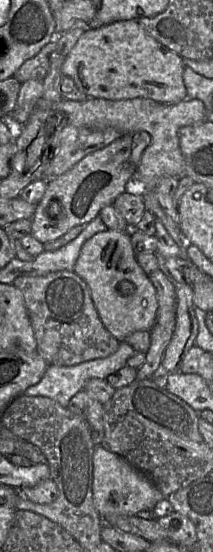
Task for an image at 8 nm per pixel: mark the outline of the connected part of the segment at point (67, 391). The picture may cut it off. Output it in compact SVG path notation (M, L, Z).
M125 341L119 343L118 350L105 358L98 358L73 366L49 365L43 378L35 385L25 390L25 395L50 398L63 407L68 407L72 397L84 389L85 384L92 378L106 379L110 374L127 365L127 360L135 354L134 348Z

